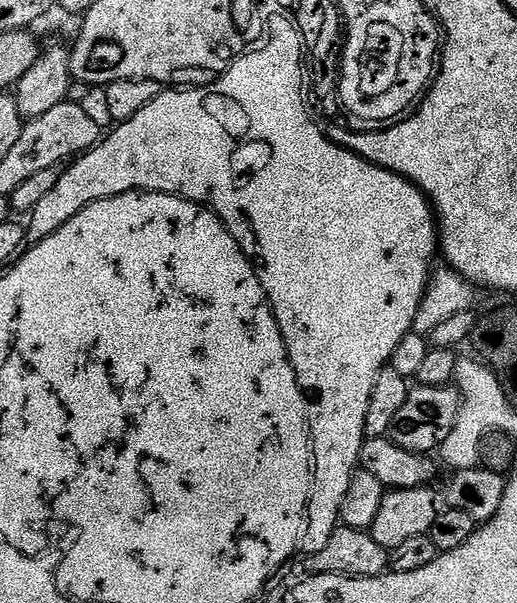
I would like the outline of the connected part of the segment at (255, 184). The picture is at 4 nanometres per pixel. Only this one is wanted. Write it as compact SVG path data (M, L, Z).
M275 17L270 20L269 26L275 30L275 39L270 39L268 43L259 45L259 55L250 55L245 57L240 54L236 58L235 62L231 64L231 68L227 70L223 75L218 76L214 83L208 83L206 85L200 85L198 87L189 87L186 89L163 89L160 90L159 96L153 101L149 101L149 105L145 105L145 109L141 109L141 113L137 113L137 117L129 117L122 123L122 125L116 126L114 130L110 132L111 136L104 138L102 141L95 144L90 151L85 155L79 156L64 170L61 181L57 181L57 186L48 193L48 195L37 204L37 212L45 213L46 211L67 211L66 213L74 213L85 209L90 203L96 203L102 199L108 199L109 197L117 197L118 195L124 195L130 191L156 191L162 195L179 195L182 199L188 199L194 203L202 203L206 206L208 211L215 212L220 219L223 220L224 225L229 229L229 233L237 241L237 245L245 253L245 257L253 265L255 270L255 276L261 281L261 285L265 289L267 299L271 303L271 312L275 315L277 325L281 329L281 337L285 341L285 349L287 350L287 356L289 361L293 365L295 370L295 376L299 382L299 387L303 391L303 394L307 396L307 429L309 432L309 438L311 441L311 449L313 452L313 474L311 476L311 495L307 498L307 514L305 516L305 526L303 528L303 534L301 536L301 547L304 552L314 553L325 549L325 545L329 541L329 537L339 523L339 514L341 513L341 501L345 501L345 493L349 490L349 481L353 481L355 472L359 467L359 454L363 448L363 441L365 438L365 413L369 413L369 397L373 397L373 384L377 381L377 373L381 373L381 369L388 366L393 357L393 349L397 349L397 345L401 345L401 337L405 337L416 326L415 318L421 315L423 311L423 294L427 291L427 283L431 280L431 273L433 270L433 264L435 255L437 259L437 252L440 250L439 246L439 228L437 226L437 216L427 198L414 183L410 183L408 179L403 178L401 175L394 175L393 172L385 170L384 167L378 167L372 163L366 163L359 155L355 155L349 149L345 149L341 145L337 145L332 139L327 138L324 128L318 127L317 124L311 120L311 115L307 112L307 103L303 100L303 79L305 83L305 66L301 63L301 57L305 53L305 44L299 39L299 34L295 35L297 25L293 21L281 21Z

